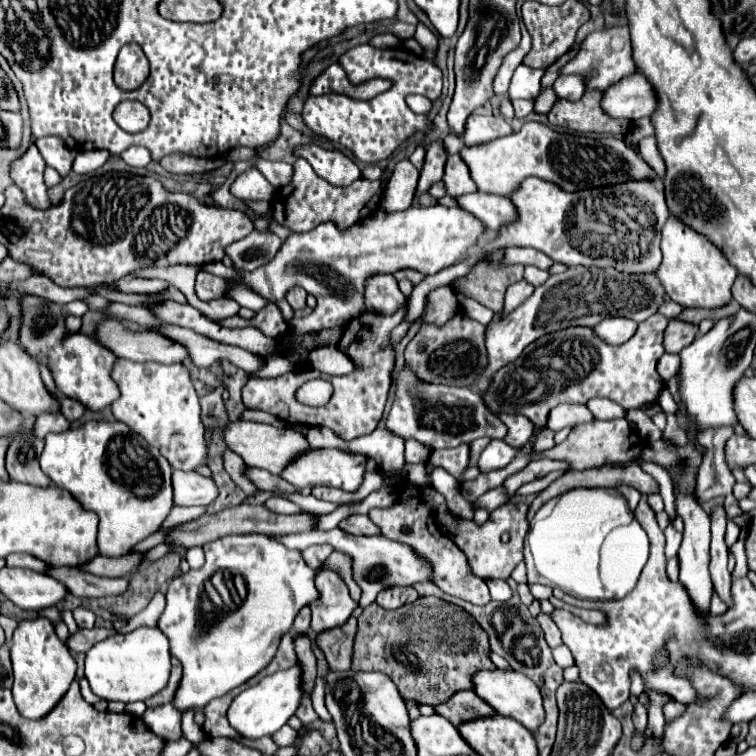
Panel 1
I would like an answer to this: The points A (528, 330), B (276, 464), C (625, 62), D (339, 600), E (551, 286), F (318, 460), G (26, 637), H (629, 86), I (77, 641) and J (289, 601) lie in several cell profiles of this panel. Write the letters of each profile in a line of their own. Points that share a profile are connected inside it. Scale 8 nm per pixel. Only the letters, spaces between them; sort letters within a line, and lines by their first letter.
A E
B
C
D
F
G
H
I
J

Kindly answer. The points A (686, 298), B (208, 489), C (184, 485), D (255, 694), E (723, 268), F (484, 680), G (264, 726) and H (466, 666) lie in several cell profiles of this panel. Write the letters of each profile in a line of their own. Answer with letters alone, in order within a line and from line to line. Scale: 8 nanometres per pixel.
A E
B C
D G
F
H

